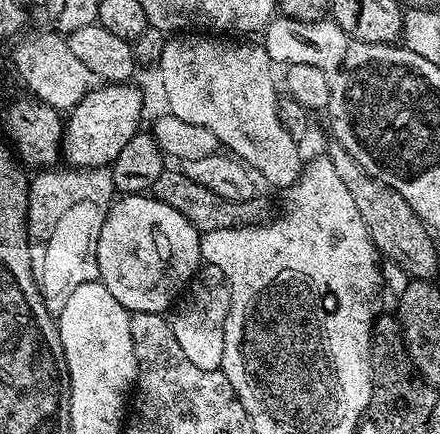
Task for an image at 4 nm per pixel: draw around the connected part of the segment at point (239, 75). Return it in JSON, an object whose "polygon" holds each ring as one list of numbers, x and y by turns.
{"polygon":[[185,32,180,36,173,36,168,39,163,48,163,56,161,57,161,65,159,73,161,73,161,86,165,89,165,102,168,113,173,114,179,120,187,120,187,124,199,124,199,128,207,128,210,132,215,132,218,143,230,155,236,156,240,161,244,162,250,171,262,174,267,181,273,186,289,186,301,174,301,150,298,139,291,136,291,132,287,132,287,128,281,122,279,116,279,93,277,94,277,86,279,90,279,82,273,79,273,70,275,63,269,59,269,54,265,51,264,45,253,43,253,40,234,40,229,36,214,36,209,32]]}

